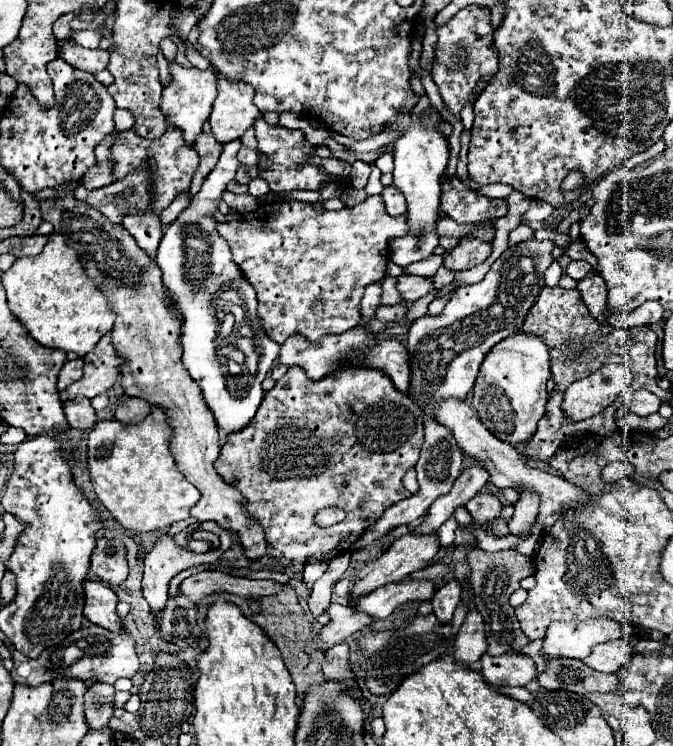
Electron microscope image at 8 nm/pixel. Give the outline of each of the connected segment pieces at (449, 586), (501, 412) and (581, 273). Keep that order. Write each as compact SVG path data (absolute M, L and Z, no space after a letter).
M450 581L446 583L442 589L438 589L434 593L434 597L430 599L432 607L434 607L434 615L438 617L438 621L442 625L448 625L452 621L452 615L460 603L460 595L462 595L462 587L458 581Z
M514 333L486 355L476 377L472 405L478 411L480 421L494 437L516 445L530 439L536 433L538 421L544 417L544 405L548 401L548 377L550 353L546 343L532 333Z
M572 261L568 267L566 267L566 273L572 277L572 279L582 279L582 277L586 277L588 273L592 271L592 267L590 267L590 263L586 263L586 261Z

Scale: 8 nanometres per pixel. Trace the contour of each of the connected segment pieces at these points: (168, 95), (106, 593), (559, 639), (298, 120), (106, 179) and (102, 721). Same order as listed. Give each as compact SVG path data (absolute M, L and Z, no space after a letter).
M170 63L170 73L172 73L172 83L164 87L160 109L164 117L170 121L170 125L182 131L186 145L194 145L196 137L202 133L202 125L210 117L212 103L216 99L216 75L212 69L206 69L206 71L184 69L178 63Z
M86 581L84 617L90 623L118 633L122 629L122 621L116 615L116 603L118 597L108 585L102 585L100 581Z
M590 619L590 621L556 621L548 627L544 647L540 651L546 659L586 659L590 649L598 643L622 639L630 627L618 625L612 619Z
M292 111L280 113L278 125L280 125L280 127L286 127L286 129L302 129L302 131L306 131L306 129L310 127L310 123L308 123L306 117L302 117L302 115L298 115L298 113L292 113Z
M96 163L92 169L86 171L86 175L82 177L82 183L88 191L94 191L94 189L100 189L104 185L114 183L112 165L110 163Z
M96 683L88 689L84 697L84 711L86 711L86 721L92 729L100 729L102 725L108 725L114 709L112 709L112 699L114 699L114 687L106 683Z

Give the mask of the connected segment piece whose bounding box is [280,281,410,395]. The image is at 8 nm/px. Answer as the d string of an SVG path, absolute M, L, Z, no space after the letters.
M380 281L366 287L366 293L362 297L362 319L354 329L350 329L342 335L324 335L316 343L308 343L300 335L290 337L280 349L280 363L286 367L304 369L306 377L310 381L320 381L328 375L334 375L336 369L342 369L348 365L376 369L376 371L384 371L394 381L396 389L410 395L410 355L408 355L408 349L398 339L382 339L380 335L372 335L370 331L366 331L366 325L374 319L376 309L380 305L380 293L382 293Z

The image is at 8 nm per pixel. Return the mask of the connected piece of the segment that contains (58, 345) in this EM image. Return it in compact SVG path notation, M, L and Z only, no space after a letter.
M60 233L48 235L48 243L40 255L34 257L18 257L14 265L2 275L2 285L6 289L6 299L12 315L22 323L22 327L30 333L34 341L38 341L44 347L50 349L62 349L72 351L84 357L94 345L100 341L100 337L112 329L114 325L114 311L108 305L108 297L100 291L100 287L86 275L82 269L78 255L72 247L66 245L64 237Z

